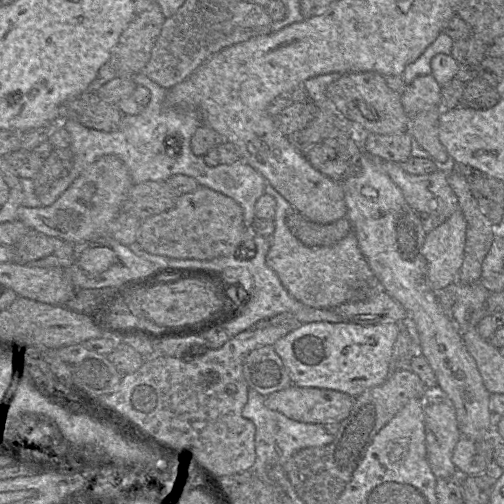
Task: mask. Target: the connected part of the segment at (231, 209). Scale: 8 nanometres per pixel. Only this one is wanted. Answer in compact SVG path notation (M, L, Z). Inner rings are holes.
M208 187L180 196L175 206L142 220L136 242L148 253L175 259L211 260L233 256L246 240L242 207L232 198Z

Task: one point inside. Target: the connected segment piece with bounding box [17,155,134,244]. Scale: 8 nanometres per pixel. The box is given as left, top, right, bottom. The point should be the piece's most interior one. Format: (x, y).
(83, 212)

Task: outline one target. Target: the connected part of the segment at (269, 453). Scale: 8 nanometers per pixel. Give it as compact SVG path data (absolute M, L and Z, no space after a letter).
M249 388L248 400L242 410L242 416L251 420L256 427L255 452L256 459L249 471L265 484L269 485L273 494L273 480L269 477L269 470L274 465L285 466L289 459L297 451L309 448L325 446L333 442L335 436L329 434L322 424L304 423L289 419L280 412L271 410L265 406L265 397L257 391Z

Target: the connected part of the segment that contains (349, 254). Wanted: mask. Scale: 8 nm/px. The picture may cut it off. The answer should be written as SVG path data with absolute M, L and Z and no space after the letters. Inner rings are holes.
M269 183L266 185L265 194L275 198L277 203L275 231L266 263L276 272L283 286L297 301L315 309L334 309L345 302L364 299L375 290L381 289L353 231L334 245L307 247L286 225L286 217L295 210L293 206Z

